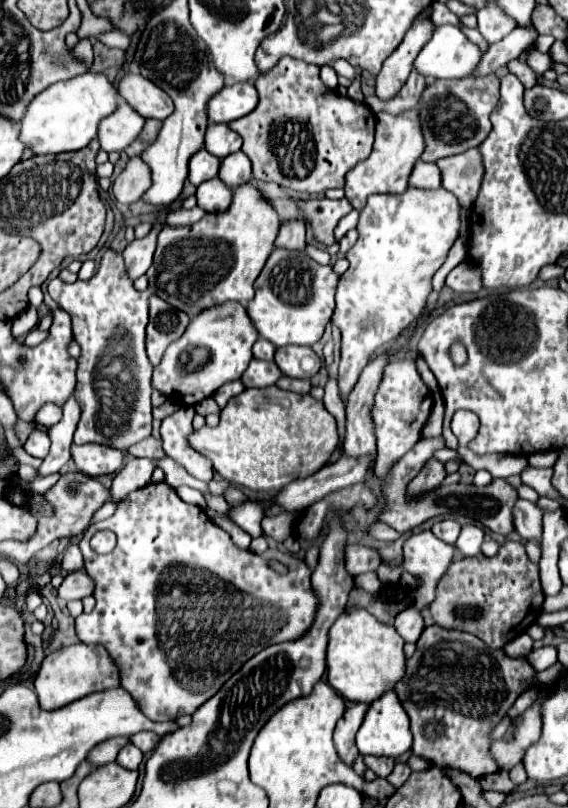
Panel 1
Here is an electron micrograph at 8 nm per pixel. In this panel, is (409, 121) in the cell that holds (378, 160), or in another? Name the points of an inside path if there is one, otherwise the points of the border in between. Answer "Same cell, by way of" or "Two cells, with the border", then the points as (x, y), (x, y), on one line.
Same cell, by way of (397, 140)

